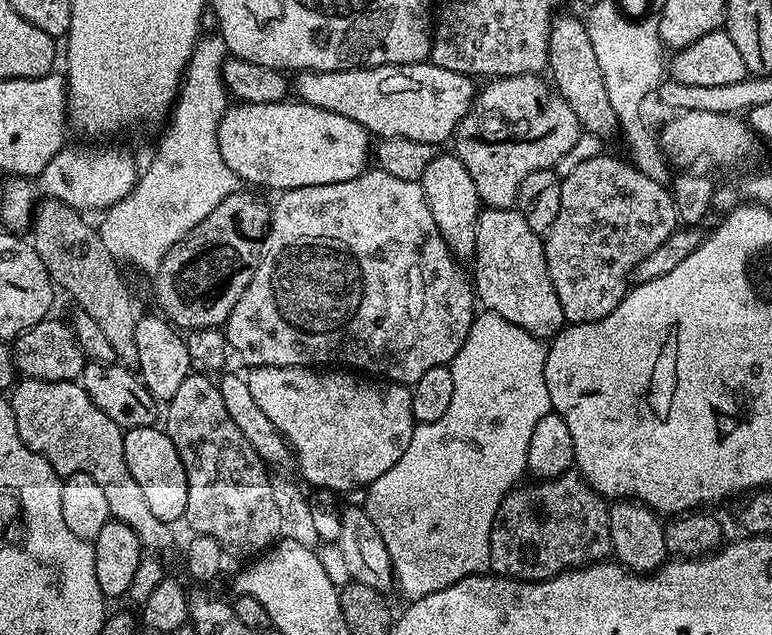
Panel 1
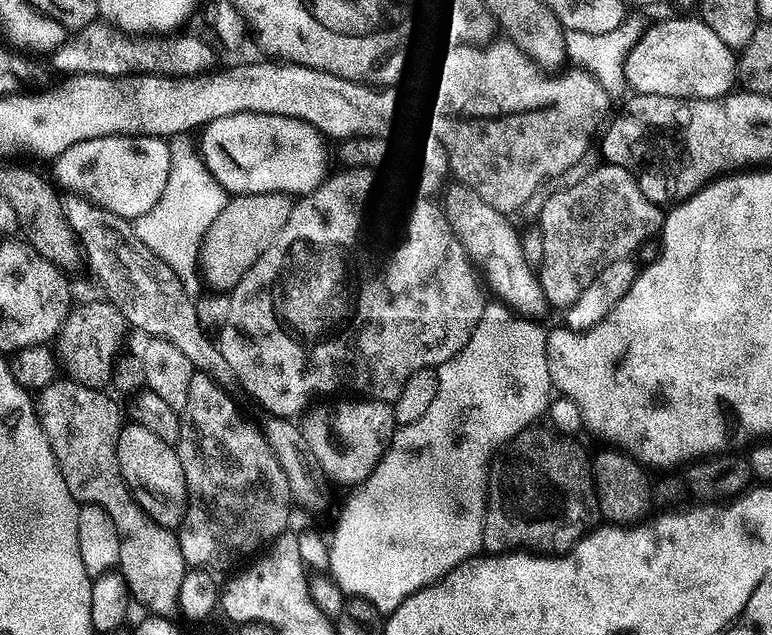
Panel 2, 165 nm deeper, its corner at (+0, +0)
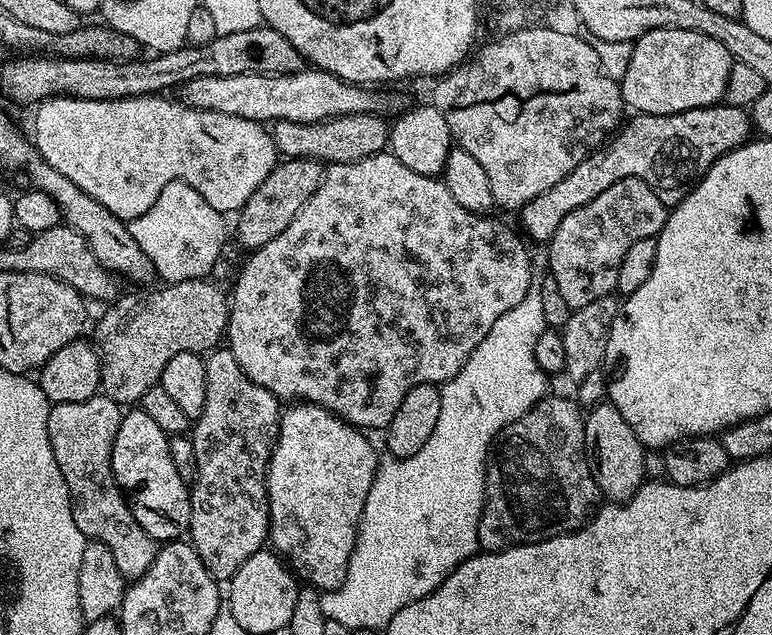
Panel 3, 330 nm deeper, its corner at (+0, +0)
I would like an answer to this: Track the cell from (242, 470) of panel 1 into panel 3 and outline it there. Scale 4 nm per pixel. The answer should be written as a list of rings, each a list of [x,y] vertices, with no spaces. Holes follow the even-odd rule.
[[[213,351],[204,365],[206,398],[202,414],[190,428],[198,474],[190,485],[192,513],[187,535],[212,577],[228,582],[246,558],[265,547],[270,536],[268,466],[280,433],[282,404],[270,390],[246,378],[232,352]]]

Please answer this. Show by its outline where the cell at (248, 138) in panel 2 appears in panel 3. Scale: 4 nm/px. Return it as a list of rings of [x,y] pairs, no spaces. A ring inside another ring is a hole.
[[[164,94],[131,96],[121,100],[83,100],[73,96],[53,96],[52,99],[44,101],[35,109],[36,136],[34,135],[34,143],[36,149],[40,151],[41,158],[50,162],[50,166],[54,166],[58,170],[58,174],[66,174],[66,178],[70,178],[70,182],[74,182],[74,186],[78,186],[86,194],[90,194],[90,198],[102,202],[102,206],[106,206],[106,210],[110,210],[110,214],[114,214],[125,222],[146,214],[146,210],[150,210],[150,206],[154,206],[154,202],[158,202],[162,190],[166,190],[166,186],[175,180],[181,180],[194,186],[194,190],[198,190],[198,194],[202,194],[202,198],[206,198],[206,202],[210,202],[210,206],[214,206],[214,210],[225,214],[239,213],[244,203],[250,198],[250,194],[254,194],[254,190],[258,190],[258,186],[262,186],[262,182],[270,174],[270,170],[274,170],[278,163],[276,143],[272,140],[271,131],[258,120],[207,112],[201,108],[192,108],[179,99],[176,101],[167,100],[168,98]]]

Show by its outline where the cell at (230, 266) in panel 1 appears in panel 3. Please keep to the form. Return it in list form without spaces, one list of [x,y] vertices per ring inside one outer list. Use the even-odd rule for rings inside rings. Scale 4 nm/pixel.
[[[281,159],[276,168],[270,170],[262,186],[258,186],[254,194],[250,194],[250,198],[235,217],[235,220],[237,219],[235,239],[245,249],[248,247],[248,250],[255,250],[266,246],[270,238],[282,234],[282,230],[286,230],[286,226],[294,222],[294,214],[298,214],[298,210],[302,210],[304,203],[318,190],[318,186],[324,180],[325,171],[325,165],[318,160]]]

